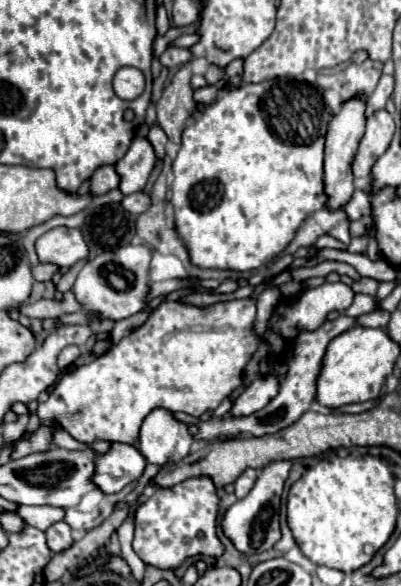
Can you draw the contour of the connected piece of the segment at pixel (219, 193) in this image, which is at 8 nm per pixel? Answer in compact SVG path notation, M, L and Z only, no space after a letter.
M262 81L262 83L244 83L238 89L230 89L226 93L222 93L210 107L206 107L206 111L194 121L190 123L184 131L182 131L182 143L178 149L178 155L172 163L172 173L174 173L174 181L170 185L170 205L174 209L174 225L176 225L176 233L182 239L182 243L188 249L190 255L190 263L200 267L200 269L230 269L230 271L252 271L258 269L266 263L270 263L274 257L278 257L288 243L294 239L298 227L302 225L302 221L316 209L324 207L324 183L322 183L322 151L324 151L324 135L326 135L326 127L332 119L330 109L326 107L322 93L318 91L316 85L304 83L304 81Z

